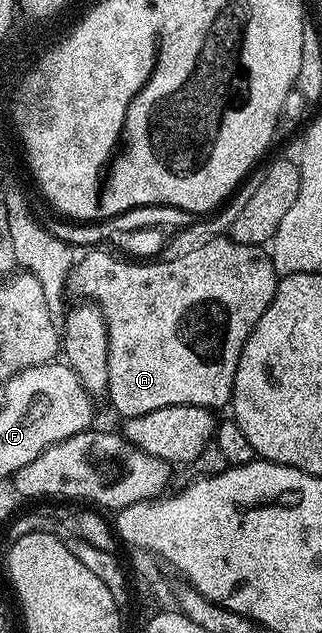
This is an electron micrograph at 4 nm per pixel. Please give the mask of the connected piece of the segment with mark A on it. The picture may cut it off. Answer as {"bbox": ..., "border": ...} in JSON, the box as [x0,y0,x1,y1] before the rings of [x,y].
{"bbox":[67,235,278,419],"border":[[[228,235],[205,240],[203,243],[197,244],[196,249],[190,251],[188,255],[182,255],[172,260],[158,261],[159,259],[156,259],[151,263],[137,263],[132,259],[113,256],[111,257],[104,249],[90,250],[85,257],[83,254],[75,262],[67,282],[67,288],[71,295],[73,293],[76,299],[87,299],[89,302],[95,303],[104,313],[108,332],[108,362],[110,363],[107,400],[112,401],[113,407],[121,413],[121,418],[124,419],[146,415],[150,411],[158,411],[158,407],[174,407],[175,405],[206,407],[213,411],[220,411],[223,405],[225,408],[232,399],[232,384],[238,367],[238,359],[242,355],[242,347],[246,343],[254,323],[258,323],[258,319],[262,319],[262,311],[266,311],[266,307],[270,307],[270,303],[274,299],[278,274],[276,268],[272,266],[271,256],[261,246],[238,243]]]}

